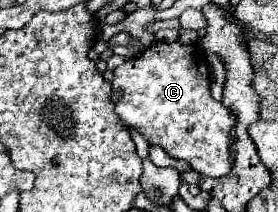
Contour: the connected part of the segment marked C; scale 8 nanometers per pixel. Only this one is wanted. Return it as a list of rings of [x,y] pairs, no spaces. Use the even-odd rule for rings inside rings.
[[[156,42],[156,44],[152,44],[148,50],[140,52],[138,56],[134,56],[130,62],[124,62],[122,66],[118,66],[118,68],[114,70],[112,86],[114,86],[116,90],[122,90],[122,92],[124,92],[122,100],[116,102],[116,114],[118,114],[118,118],[120,118],[128,128],[136,128],[136,130],[140,130],[140,132],[144,134],[144,138],[148,140],[148,144],[162,146],[172,158],[186,160],[186,162],[190,164],[190,168],[192,168],[194,172],[202,174],[202,176],[208,176],[208,178],[220,178],[220,176],[226,176],[226,174],[230,172],[230,168],[232,168],[232,160],[234,160],[234,158],[232,158],[232,136],[230,136],[230,132],[234,130],[234,114],[232,114],[222,102],[218,102],[218,100],[212,98],[212,94],[210,94],[208,66],[206,66],[206,54],[204,54],[198,46],[190,46],[190,44],[182,44],[182,42],[172,42],[172,44],[168,44],[168,42]]]

